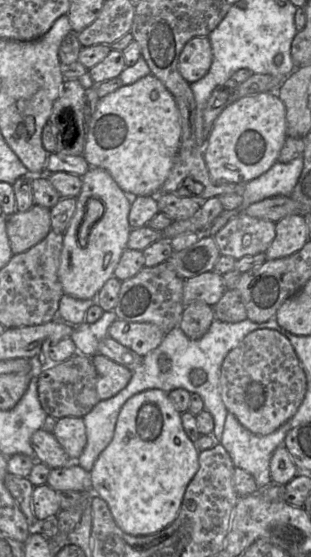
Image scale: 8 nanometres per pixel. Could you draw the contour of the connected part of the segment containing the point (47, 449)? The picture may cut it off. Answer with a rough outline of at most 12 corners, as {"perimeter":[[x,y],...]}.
{"perimeter":[[37,430],[31,437],[35,459],[50,469],[74,463],[53,433]]}

